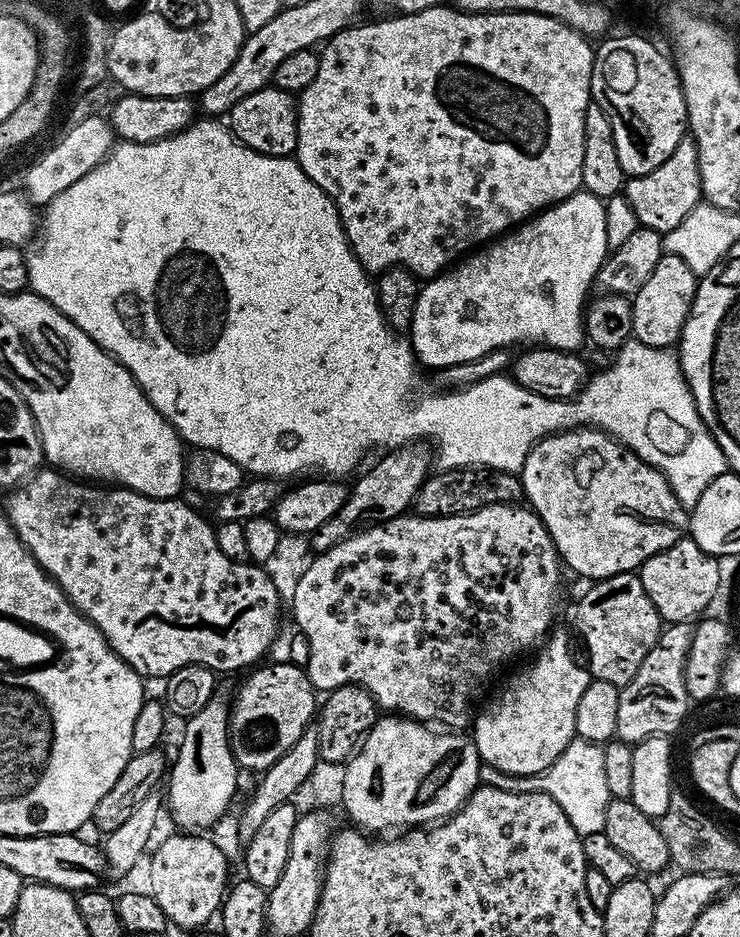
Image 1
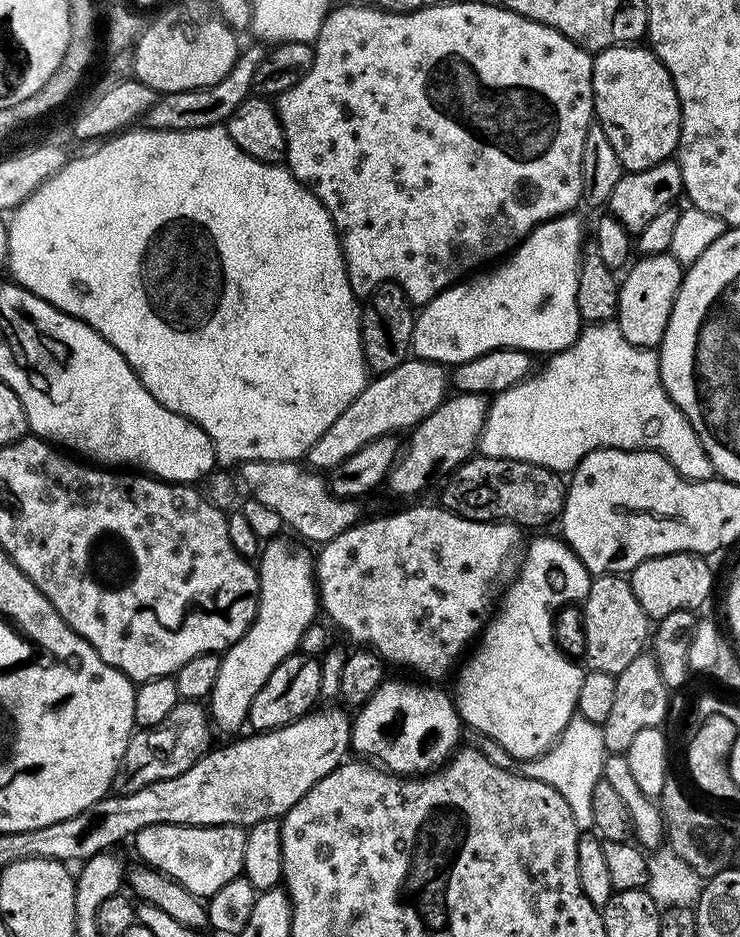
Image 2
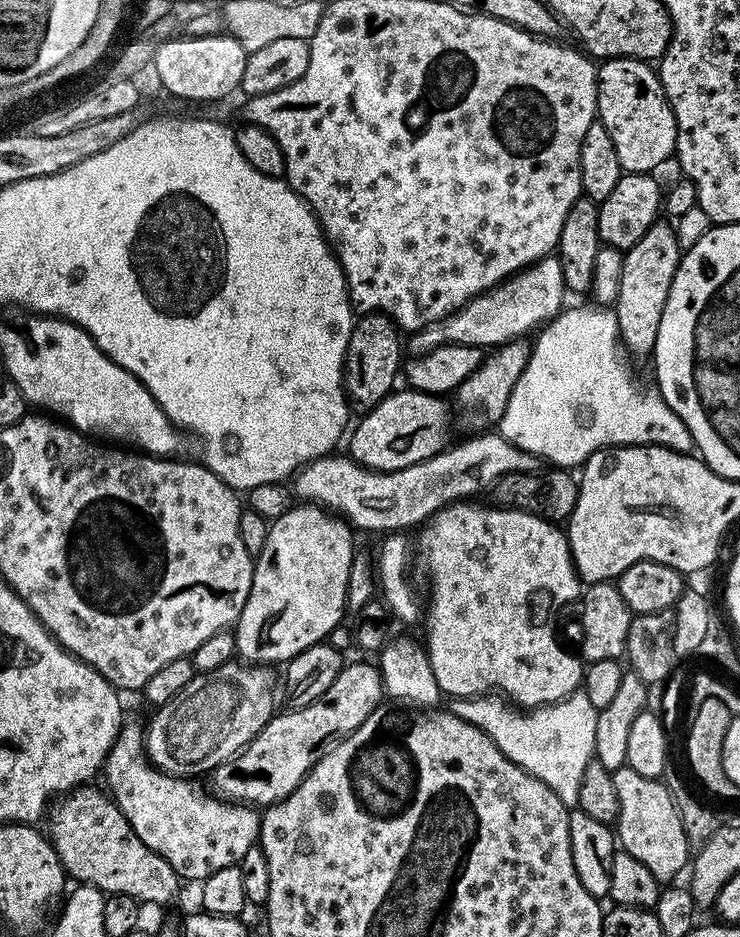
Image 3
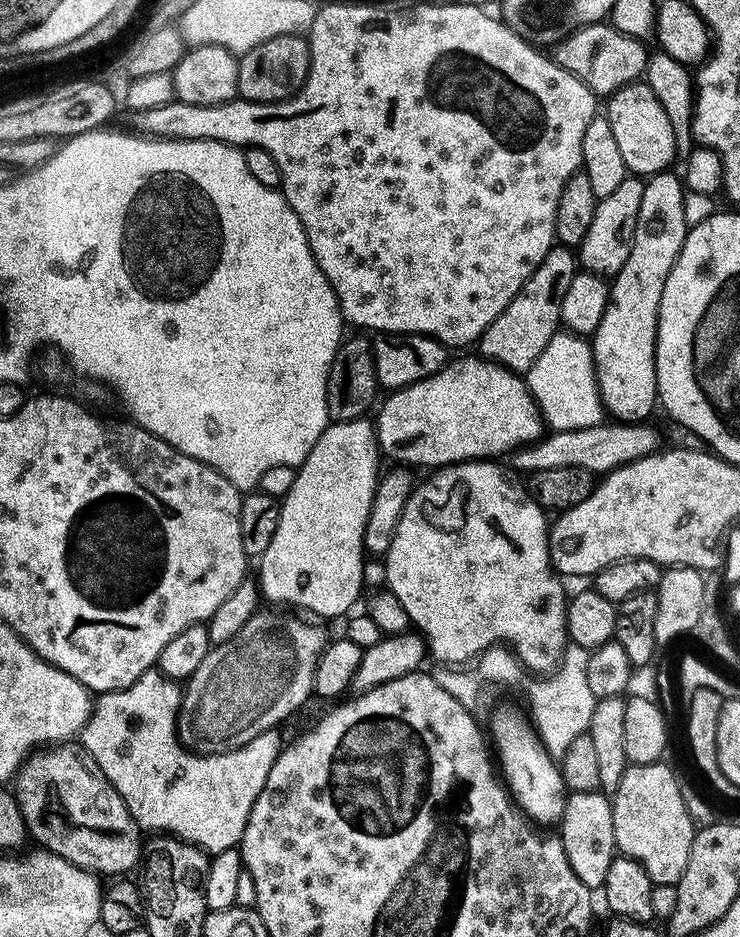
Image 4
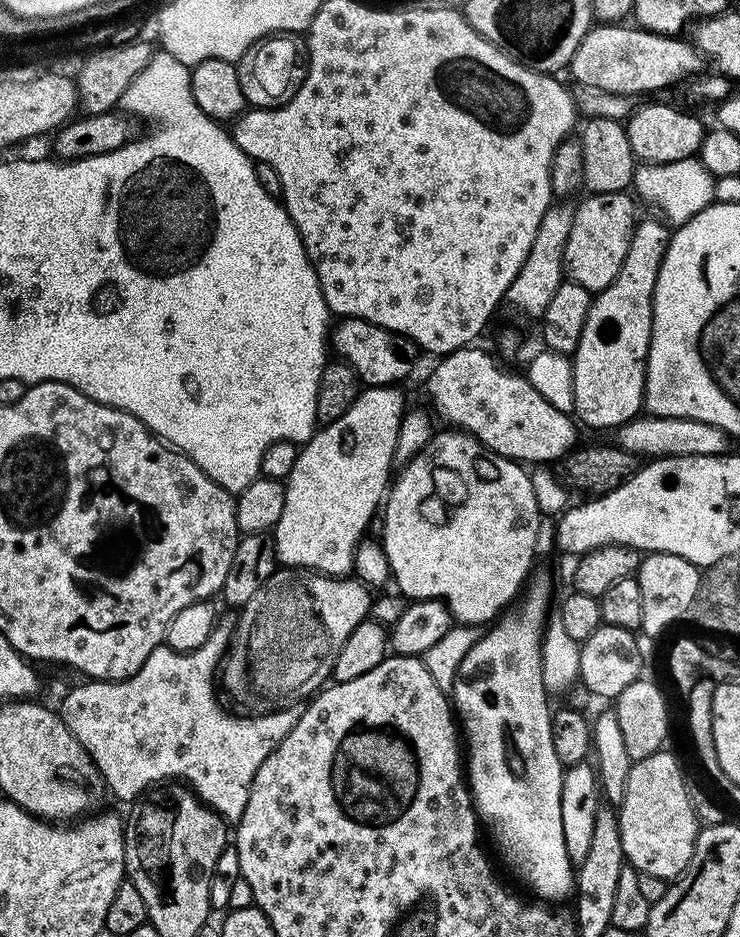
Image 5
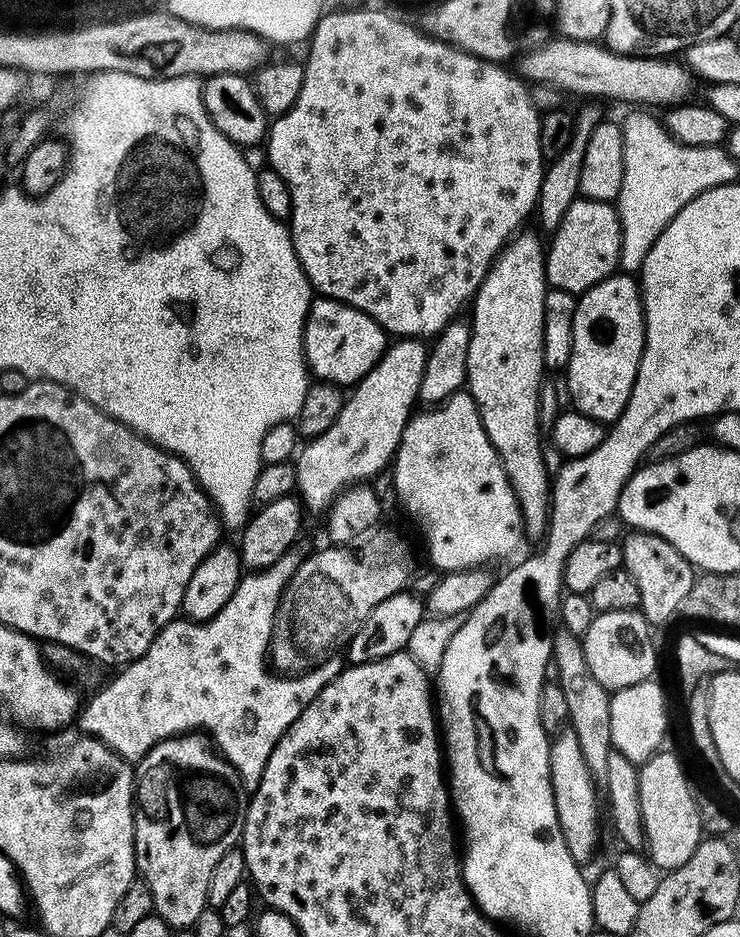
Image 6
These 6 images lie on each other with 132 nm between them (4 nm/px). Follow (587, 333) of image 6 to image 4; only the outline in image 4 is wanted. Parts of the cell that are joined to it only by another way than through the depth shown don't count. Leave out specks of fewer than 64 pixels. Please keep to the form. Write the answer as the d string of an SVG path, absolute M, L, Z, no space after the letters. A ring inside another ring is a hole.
M675 171L659 172L644 180L642 206L638 210L638 226L634 230L634 242L626 266L618 270L611 281L606 314L598 322L598 330L590 337L592 361L596 371L596 384L600 387L600 401L609 417L617 416L620 422L644 422L652 411L657 411L656 395L656 327L660 321L660 299L666 290L666 278L674 270L674 262L688 237L690 225L686 222L683 179Z

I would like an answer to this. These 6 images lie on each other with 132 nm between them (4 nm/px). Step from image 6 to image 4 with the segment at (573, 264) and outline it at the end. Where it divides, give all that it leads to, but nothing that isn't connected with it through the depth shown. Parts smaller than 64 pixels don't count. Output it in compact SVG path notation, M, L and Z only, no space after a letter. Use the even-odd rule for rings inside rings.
M630 174L605 200L597 203L594 210L594 222L590 222L590 231L582 240L578 249L578 264L583 271L593 272L605 278L615 278L618 270L626 266L634 242L634 230L638 226L638 210L642 206L644 180Z

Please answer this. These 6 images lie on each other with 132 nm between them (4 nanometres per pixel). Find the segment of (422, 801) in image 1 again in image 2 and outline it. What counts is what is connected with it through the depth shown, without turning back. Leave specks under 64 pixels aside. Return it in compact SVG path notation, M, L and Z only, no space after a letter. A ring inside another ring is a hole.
M385 678L381 682L371 698L355 713L351 747L353 753L383 766L397 776L409 778L435 772L447 764L461 743L462 729L461 718L449 693L447 696L440 686L412 680Z

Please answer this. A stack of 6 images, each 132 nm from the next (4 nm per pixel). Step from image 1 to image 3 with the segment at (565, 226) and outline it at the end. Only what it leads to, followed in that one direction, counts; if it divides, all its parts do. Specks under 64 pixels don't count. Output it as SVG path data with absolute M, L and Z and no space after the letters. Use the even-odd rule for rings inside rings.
M555 254L546 256L537 264L532 264L510 279L502 281L497 288L476 296L446 319L411 333L411 351L416 354L429 352L443 344L470 344L481 350L509 344L512 340L527 337L527 332L535 333L549 320L553 320L562 311L564 296L566 297L566 289L560 257Z

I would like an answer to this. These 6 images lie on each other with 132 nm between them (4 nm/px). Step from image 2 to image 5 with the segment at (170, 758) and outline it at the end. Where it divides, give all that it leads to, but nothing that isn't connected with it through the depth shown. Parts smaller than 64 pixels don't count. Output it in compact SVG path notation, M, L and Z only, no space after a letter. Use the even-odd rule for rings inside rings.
M277 567L274 574L270 574L270 578L266 578L266 582L262 586L262 590L258 594L254 594L254 598L250 598L250 602L246 602L243 608L239 609L238 615L235 617L234 627L232 630L232 638L228 646L227 653L222 661L222 688L228 691L228 696L236 704L241 704L241 709L247 710L252 714L263 714L266 712L277 712L279 708L291 708L299 705L301 702L307 701L313 694L321 691L329 683L332 671L334 670L334 662L338 662L338 650L342 650L342 646L346 646L346 638L350 638L350 634L354 634L354 630L363 620L369 619L369 612L374 601L373 593L367 584L361 584L355 578L341 578L339 576L322 576L318 572L305 570L302 568L285 568Z

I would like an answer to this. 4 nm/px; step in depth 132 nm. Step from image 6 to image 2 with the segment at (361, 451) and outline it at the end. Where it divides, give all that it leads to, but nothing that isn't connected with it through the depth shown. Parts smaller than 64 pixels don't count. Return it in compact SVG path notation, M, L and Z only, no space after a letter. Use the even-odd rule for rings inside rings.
M277 538L263 545L258 557L260 601L256 617L248 632L220 656L218 682L214 682L210 697L210 720L217 733L239 733L239 728L245 727L258 690L266 686L266 678L274 674L279 664L299 649L302 636L317 619L318 593L313 557L304 552L291 552L282 541Z

